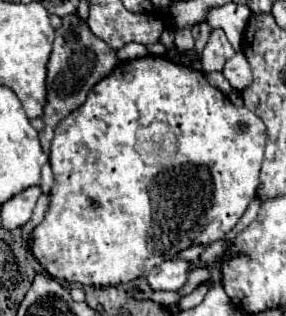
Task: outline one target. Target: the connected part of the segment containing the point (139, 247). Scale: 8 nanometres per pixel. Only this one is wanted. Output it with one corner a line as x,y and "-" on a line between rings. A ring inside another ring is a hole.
142,56
134,58
128,62
120,62
120,66
114,68
112,74
102,78
88,94
86,102
66,116
56,128
54,128
54,140
50,148
50,166
54,172
54,186
50,192
50,208
46,212
46,218
42,224
38,224
32,234
30,234
30,252
38,260
38,264
54,278
66,280
70,284
80,284
80,286
118,286
118,284
128,284
136,280
138,276
146,276
154,266
172,260
178,252
188,248
190,244
210,244
216,240
222,240
244,216
248,204
256,198
258,190
258,178
260,178
260,168
264,160
264,146
266,146
266,128
264,122
252,112
246,110
244,106
238,108
234,106
228,96
224,96
218,88
214,88
206,76
192,68
192,66
180,66
168,58
162,56
-
246,122
248,130
240,132
238,124
-
166,176
168,184
160,184
158,180
164,180

